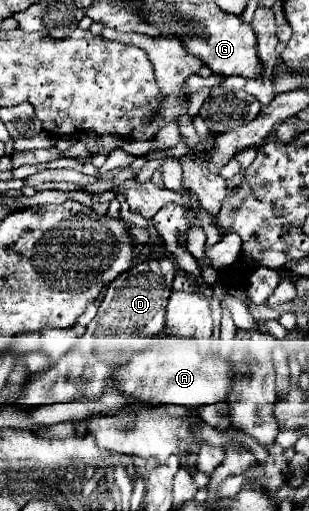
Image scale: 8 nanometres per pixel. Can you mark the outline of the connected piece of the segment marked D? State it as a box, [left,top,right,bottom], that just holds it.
[84,256,176,338]

